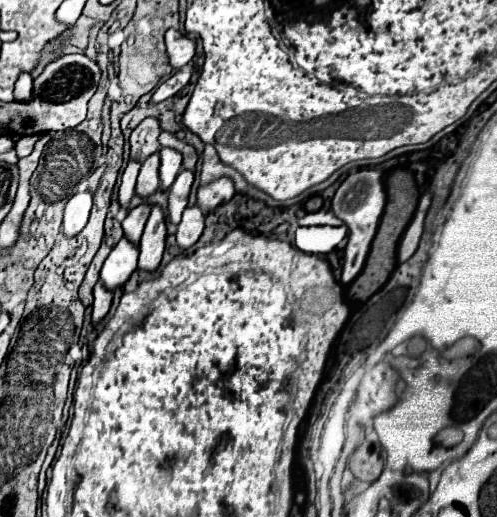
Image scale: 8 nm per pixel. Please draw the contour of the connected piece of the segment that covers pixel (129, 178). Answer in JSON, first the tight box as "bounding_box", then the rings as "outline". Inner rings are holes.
{"bounding_box":[119,160,141,208],"outline":[[[129,160],[127,168],[125,168],[125,172],[123,172],[121,188],[119,188],[119,204],[121,204],[121,208],[127,208],[131,196],[133,196],[133,192],[135,192],[135,182],[137,182],[139,168],[141,168],[141,162]]]}

